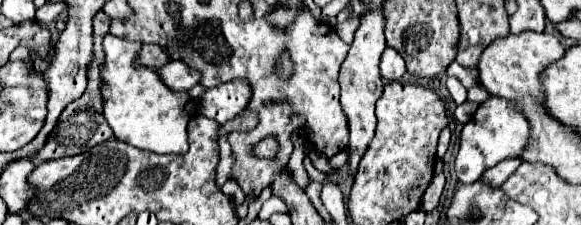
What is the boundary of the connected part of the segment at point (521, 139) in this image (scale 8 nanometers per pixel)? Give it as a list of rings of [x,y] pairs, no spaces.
[[[489,96],[485,102],[479,104],[473,118],[461,130],[461,146],[455,158],[455,172],[459,182],[463,184],[477,182],[487,168],[507,158],[519,158],[529,144],[529,134],[531,134],[531,124],[527,116],[521,110],[517,110],[515,102]]]

